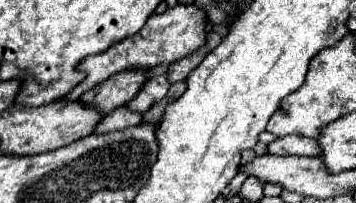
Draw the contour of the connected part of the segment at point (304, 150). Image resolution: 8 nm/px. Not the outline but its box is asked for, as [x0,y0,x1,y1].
[269,136,321,156]

